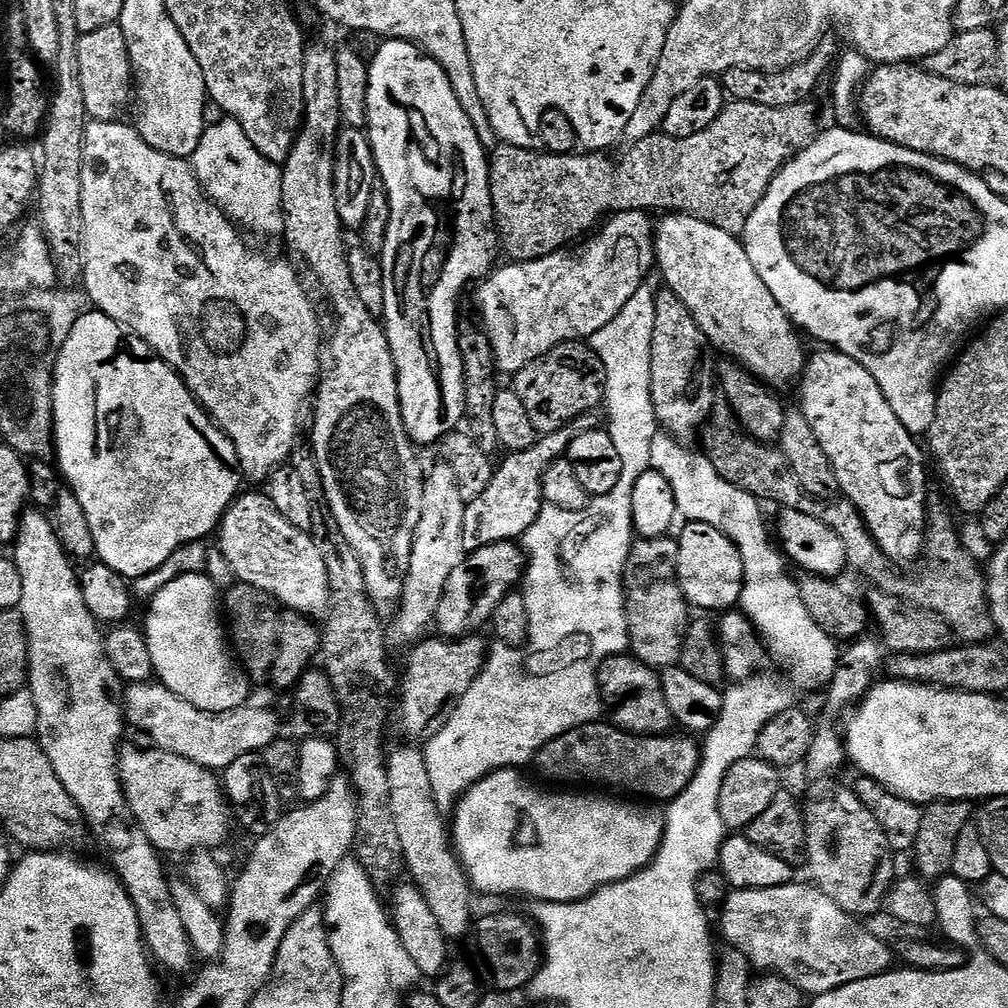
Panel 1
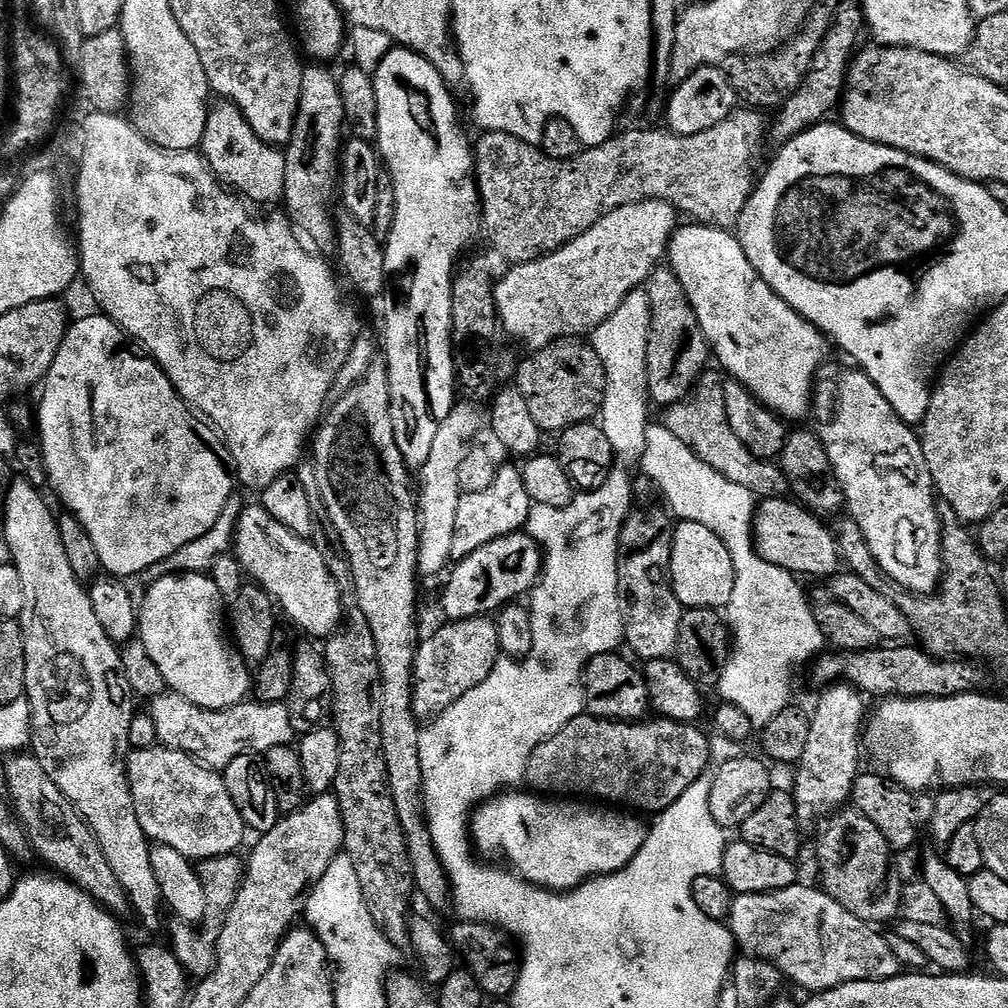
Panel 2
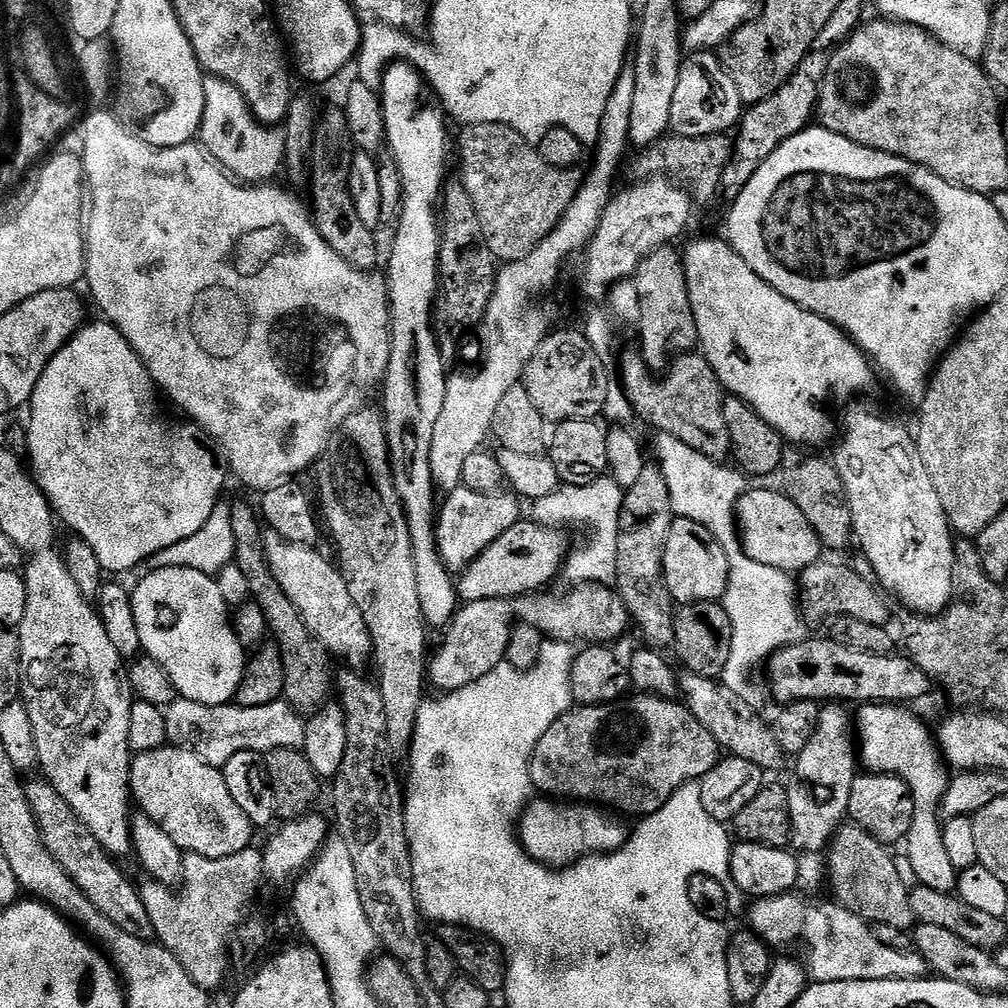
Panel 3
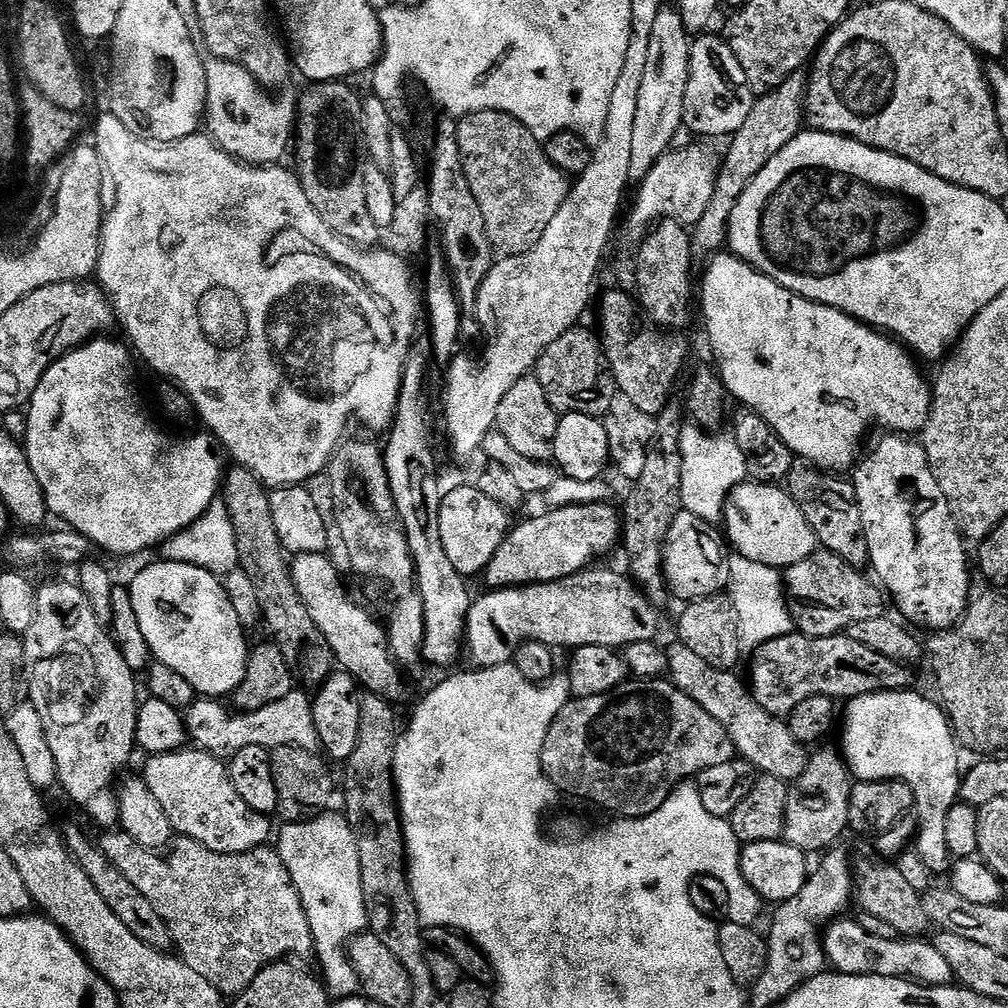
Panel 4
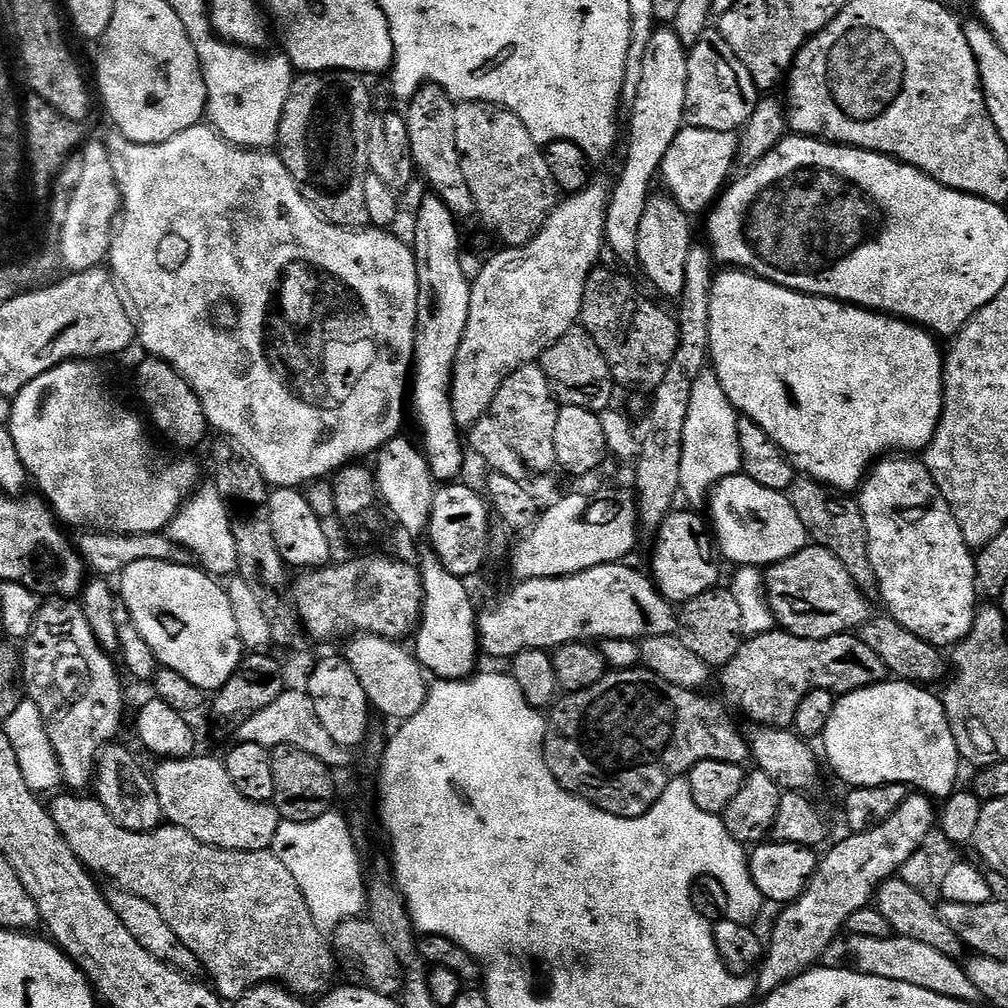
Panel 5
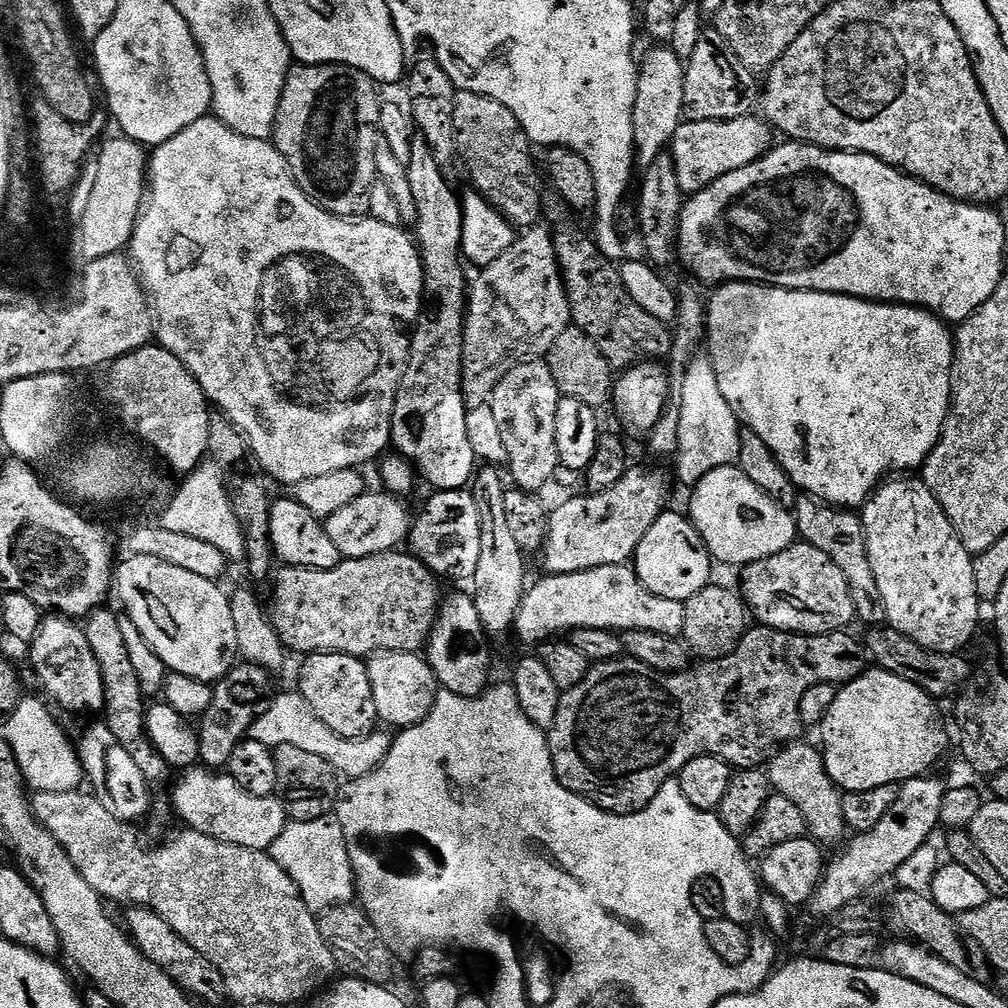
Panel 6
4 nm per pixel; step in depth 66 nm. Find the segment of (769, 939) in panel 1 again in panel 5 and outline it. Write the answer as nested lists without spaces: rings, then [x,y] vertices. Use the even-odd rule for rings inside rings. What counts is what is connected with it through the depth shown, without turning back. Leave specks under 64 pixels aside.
[[[895,934],[886,938],[852,936],[849,941],[848,948],[852,951],[853,960],[851,963],[858,972],[894,982],[910,982],[910,986],[918,986],[939,996],[961,1000],[970,1006],[975,1005],[975,1000],[981,999],[978,986],[970,982],[965,965],[959,964],[959,959],[942,954],[942,950],[934,950],[934,946],[926,946],[926,942],[914,942],[914,938]]]

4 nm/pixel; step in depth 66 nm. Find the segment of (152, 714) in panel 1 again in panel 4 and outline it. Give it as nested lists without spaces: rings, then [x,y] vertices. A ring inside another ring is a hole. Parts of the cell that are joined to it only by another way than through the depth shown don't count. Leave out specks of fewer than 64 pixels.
[[[293,690],[286,698],[278,698],[278,702],[270,702],[270,706],[262,706],[262,710],[241,712],[228,716],[229,709],[223,708],[216,698],[197,698],[183,713],[184,725],[187,728],[187,739],[199,751],[209,752],[217,758],[230,758],[238,754],[246,746],[262,746],[266,749],[282,746],[298,746],[307,752],[316,752],[320,748],[320,739],[312,721],[310,696],[304,690]]]

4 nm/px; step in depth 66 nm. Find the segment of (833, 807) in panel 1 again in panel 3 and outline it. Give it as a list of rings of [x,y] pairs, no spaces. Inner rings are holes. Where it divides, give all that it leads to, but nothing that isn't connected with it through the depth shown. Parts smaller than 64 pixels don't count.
[[[848,822],[832,837],[827,849],[828,876],[836,887],[835,899],[863,920],[872,924],[885,924],[911,929],[917,923],[914,910],[910,910],[910,889],[898,878],[895,855],[888,854],[886,845],[866,827]]]

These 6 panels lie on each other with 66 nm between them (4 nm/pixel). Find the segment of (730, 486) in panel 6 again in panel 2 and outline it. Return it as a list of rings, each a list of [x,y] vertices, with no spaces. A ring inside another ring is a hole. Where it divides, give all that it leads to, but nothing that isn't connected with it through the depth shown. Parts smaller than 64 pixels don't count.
[[[765,499],[756,509],[754,539],[757,554],[766,562],[785,568],[787,572],[800,578],[805,578],[804,576],[831,577],[837,571],[837,537],[833,533],[831,536],[827,526],[824,525],[827,523],[817,518],[807,508],[791,499],[788,499],[789,501],[780,499]]]

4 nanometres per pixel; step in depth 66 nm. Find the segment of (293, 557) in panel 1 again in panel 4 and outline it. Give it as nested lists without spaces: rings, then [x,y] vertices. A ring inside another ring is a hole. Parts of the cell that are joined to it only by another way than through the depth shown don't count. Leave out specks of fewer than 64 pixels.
[[[306,554],[291,561],[292,581],[306,606],[314,626],[326,638],[335,663],[354,677],[361,689],[371,695],[393,698],[400,692],[402,669],[388,648],[385,629],[372,621],[371,616],[348,597],[340,572],[324,554]]]

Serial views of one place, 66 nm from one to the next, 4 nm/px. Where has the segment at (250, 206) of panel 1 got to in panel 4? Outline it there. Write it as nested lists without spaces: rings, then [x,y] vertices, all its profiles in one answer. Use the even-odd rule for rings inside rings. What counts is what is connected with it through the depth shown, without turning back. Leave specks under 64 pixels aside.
[[[209,55],[204,61],[208,103],[206,105],[206,132],[211,136],[216,147],[233,156],[241,164],[253,166],[276,166],[284,155],[289,155],[290,145],[294,140],[296,127],[296,108],[287,108],[280,100],[271,100],[269,93],[261,88],[260,83],[242,66],[219,60]]]

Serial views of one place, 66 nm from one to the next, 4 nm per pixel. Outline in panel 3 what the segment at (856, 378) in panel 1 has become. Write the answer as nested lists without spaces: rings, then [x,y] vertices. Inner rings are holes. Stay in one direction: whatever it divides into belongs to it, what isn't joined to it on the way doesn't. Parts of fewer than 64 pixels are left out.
[[[856,404],[849,410],[844,424],[842,420],[842,435],[839,437],[839,440],[840,445],[836,448],[834,463],[838,474],[842,478],[842,482],[846,486],[847,501],[852,511],[852,531],[858,544],[860,540],[860,548],[864,551],[861,552],[863,559],[870,562],[875,579],[885,589],[888,587],[908,607],[907,611],[909,613],[922,616],[936,616],[943,612],[952,603],[956,591],[956,540],[954,539],[952,525],[948,523],[946,518],[946,510],[942,510],[942,498],[938,498],[938,490],[934,490],[934,482],[930,478],[930,470],[926,470],[926,466],[922,462],[922,454],[916,445],[915,435],[911,431],[907,432],[902,425],[895,424],[890,417],[883,416],[878,409],[871,408],[868,404]]]

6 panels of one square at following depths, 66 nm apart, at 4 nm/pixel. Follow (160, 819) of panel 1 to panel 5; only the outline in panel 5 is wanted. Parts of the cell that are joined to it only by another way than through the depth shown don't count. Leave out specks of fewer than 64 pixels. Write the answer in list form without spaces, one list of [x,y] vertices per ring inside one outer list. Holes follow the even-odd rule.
[[[193,754],[184,759],[165,759],[151,773],[164,820],[182,830],[190,830],[194,838],[212,848],[231,852],[267,852],[278,834],[281,818],[275,804],[259,804],[246,798],[234,786],[224,768],[224,760]]]

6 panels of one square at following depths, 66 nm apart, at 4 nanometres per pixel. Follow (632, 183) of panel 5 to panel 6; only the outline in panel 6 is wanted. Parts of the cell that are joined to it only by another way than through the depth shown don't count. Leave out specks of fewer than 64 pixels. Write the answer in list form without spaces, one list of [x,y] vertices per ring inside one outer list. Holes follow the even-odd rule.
[[[652,46],[638,64],[640,77],[638,78],[638,90],[634,102],[634,136],[636,138],[636,159],[641,165],[653,164],[661,152],[671,145],[676,131],[685,119],[684,114],[684,69],[685,61],[681,60],[671,46]]]

